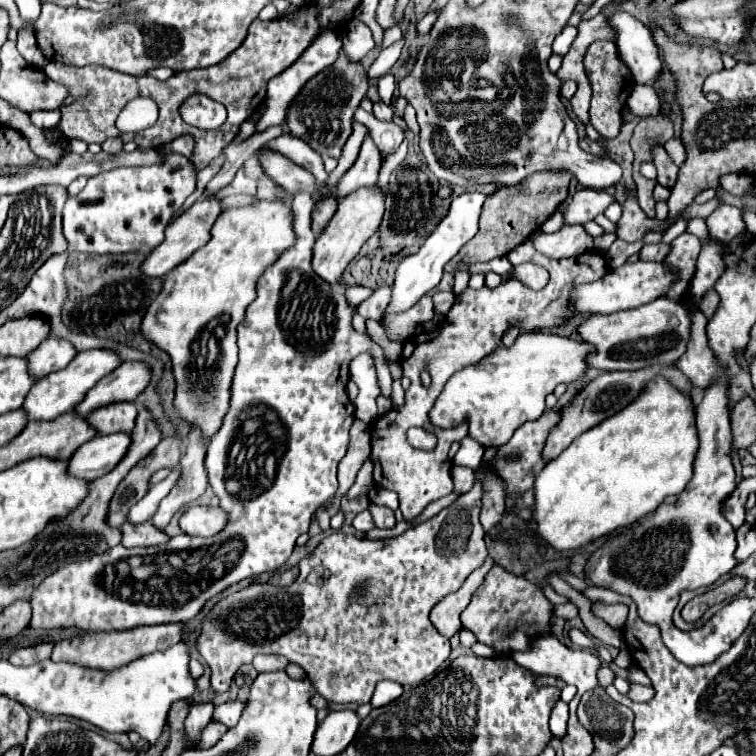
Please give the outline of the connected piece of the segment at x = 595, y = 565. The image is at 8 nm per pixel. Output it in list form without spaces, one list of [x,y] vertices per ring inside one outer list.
[[[721,379],[705,391],[703,401],[697,405],[697,429],[701,447],[695,459],[695,475],[677,503],[663,503],[655,513],[633,523],[631,529],[627,527],[611,535],[591,553],[585,565],[585,577],[595,587],[631,597],[639,607],[639,617],[645,623],[657,625],[663,639],[667,639],[671,631],[679,631],[671,617],[681,591],[709,587],[737,565],[735,529],[721,513],[723,501],[737,487],[731,463],[733,435],[727,413],[727,385]]]

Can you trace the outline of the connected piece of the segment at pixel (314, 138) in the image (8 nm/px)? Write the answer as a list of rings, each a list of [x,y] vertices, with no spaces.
[[[341,49],[339,59],[331,67],[315,75],[311,81],[307,81],[303,91],[299,91],[297,97],[291,101],[285,117],[289,133],[303,139],[319,155],[329,155],[337,159],[341,155],[341,147],[351,135],[353,113],[359,107],[361,99],[367,95],[367,81],[369,79],[365,67],[359,61],[351,61]]]

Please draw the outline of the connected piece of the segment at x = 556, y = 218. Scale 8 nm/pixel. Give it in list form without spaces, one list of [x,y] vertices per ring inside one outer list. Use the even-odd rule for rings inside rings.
[[[557,210],[545,223],[541,226],[541,229],[545,233],[553,233],[562,228],[565,224],[564,217],[562,213]]]

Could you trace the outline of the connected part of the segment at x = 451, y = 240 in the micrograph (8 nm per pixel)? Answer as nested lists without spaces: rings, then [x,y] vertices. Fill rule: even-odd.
[[[471,191],[471,193],[459,195],[451,201],[449,213],[433,229],[433,233],[427,237],[427,241],[421,245],[421,249],[413,255],[405,257],[401,261],[401,265],[397,267],[397,275],[395,275],[395,283],[393,283],[393,299],[391,299],[387,313],[399,313],[399,311],[413,307],[425,293],[429,293],[431,289],[435,289],[439,285],[445,263],[451,261],[459,253],[459,249],[477,233],[477,221],[479,221],[479,213],[481,213],[485,199],[487,199],[485,193]]]

